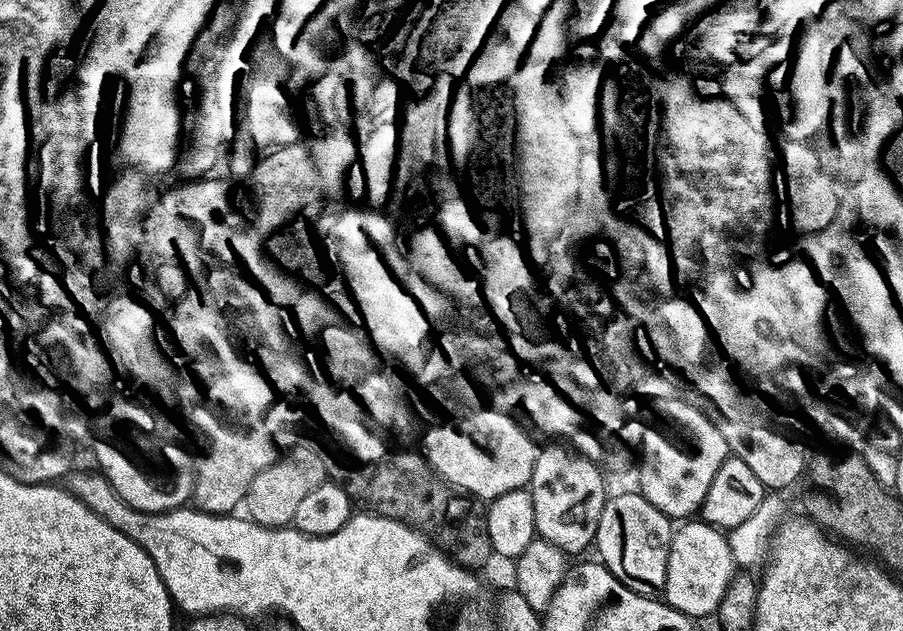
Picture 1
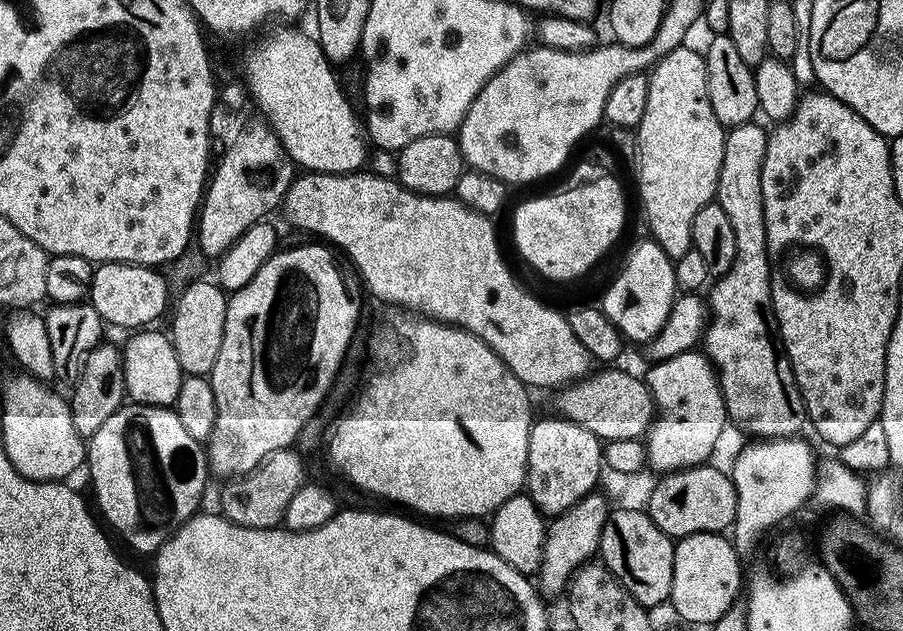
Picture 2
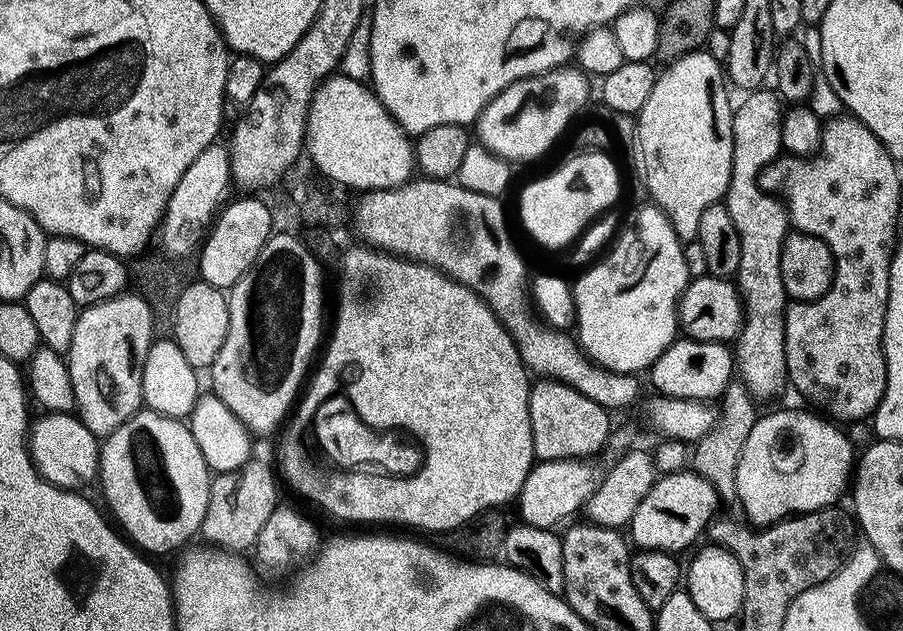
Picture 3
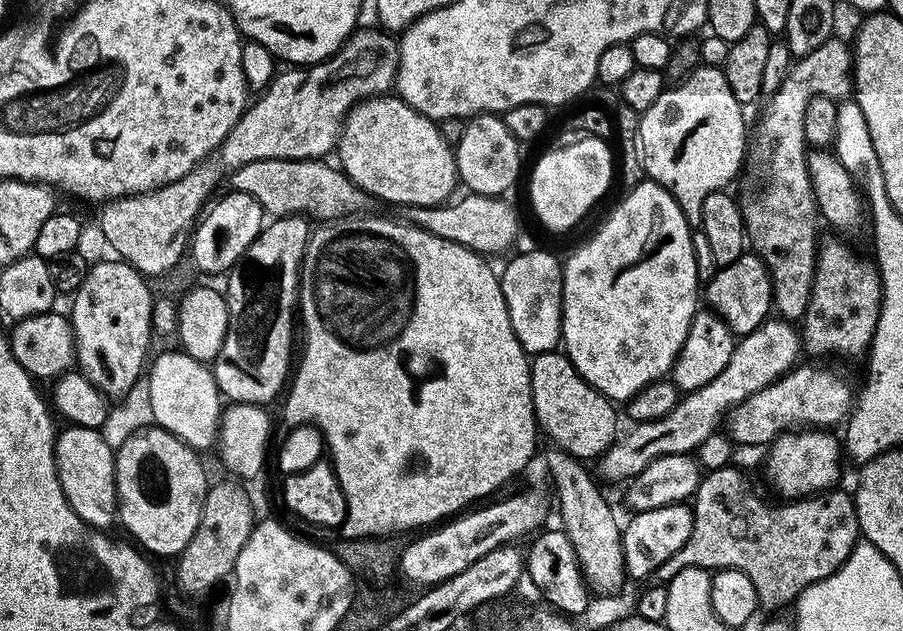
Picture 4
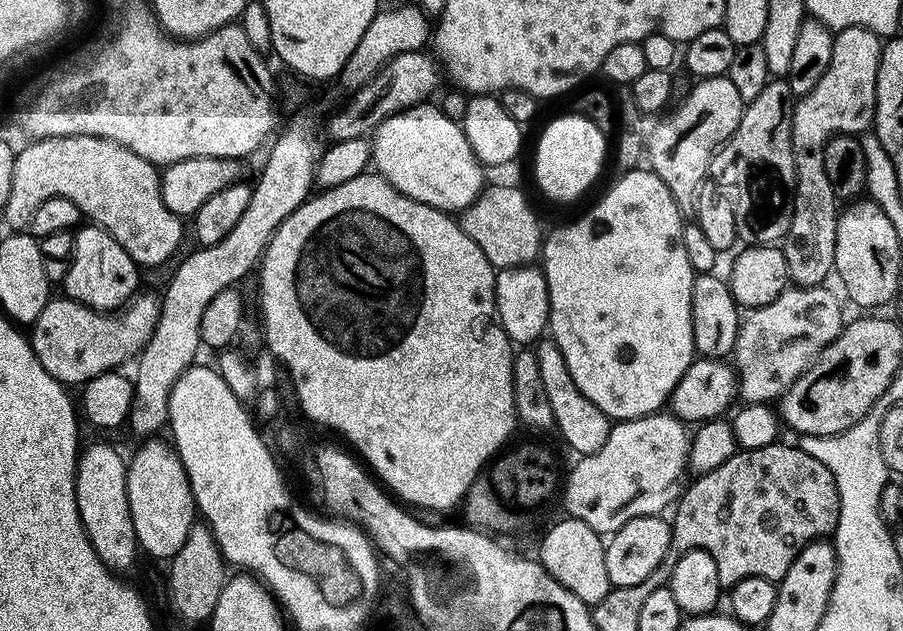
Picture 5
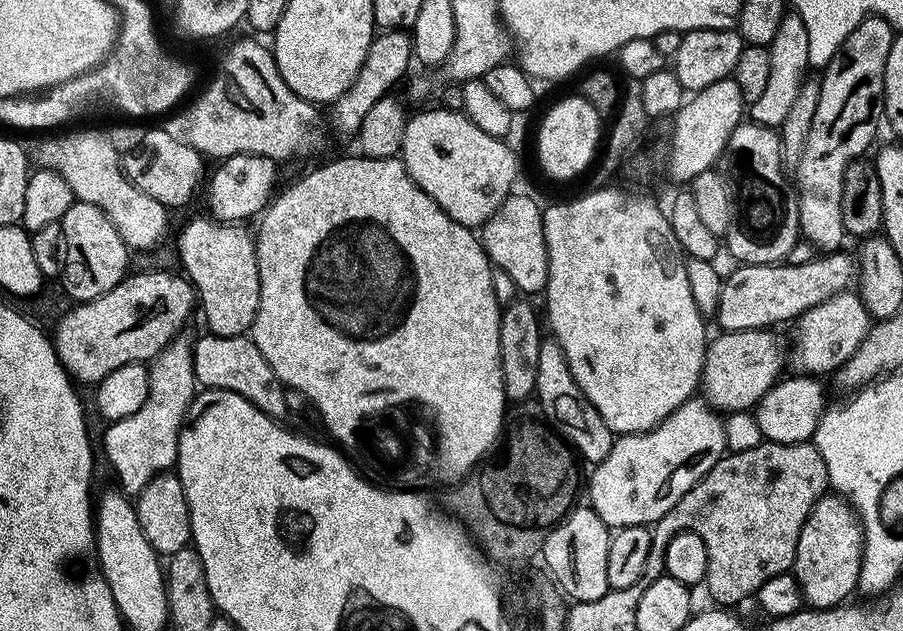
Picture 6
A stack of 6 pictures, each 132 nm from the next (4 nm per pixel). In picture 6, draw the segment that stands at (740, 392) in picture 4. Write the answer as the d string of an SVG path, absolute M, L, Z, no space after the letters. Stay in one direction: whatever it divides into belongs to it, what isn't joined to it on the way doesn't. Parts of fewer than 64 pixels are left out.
M852 290L836 293L828 301L806 310L794 324L796 345L790 348L791 371L817 378L824 378L827 372L835 373L862 346L873 323L874 317L866 310L864 300Z

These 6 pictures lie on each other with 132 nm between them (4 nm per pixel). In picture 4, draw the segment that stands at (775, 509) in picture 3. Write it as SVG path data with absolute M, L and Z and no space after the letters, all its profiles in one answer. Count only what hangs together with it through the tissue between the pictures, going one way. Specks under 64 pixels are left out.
M811 426L801 427L799 430L781 432L771 444L767 445L767 456L762 465L762 471L768 475L772 488L780 498L799 498L811 496L833 487L832 484L840 476L840 452L842 456L842 444L839 439L832 437L831 431Z

